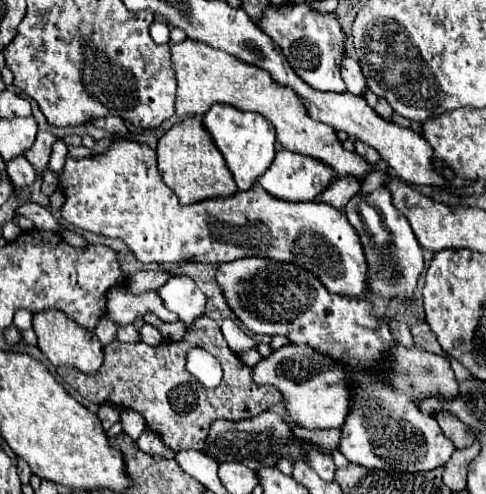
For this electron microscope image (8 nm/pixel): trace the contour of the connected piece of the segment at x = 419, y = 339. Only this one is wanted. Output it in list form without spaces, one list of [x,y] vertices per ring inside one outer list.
[[[427,323],[411,325],[411,335],[413,335],[415,345],[419,345],[421,349],[425,349],[429,353],[435,353],[435,355],[445,355],[441,345],[439,345],[439,341],[435,339],[435,333],[429,329]]]

